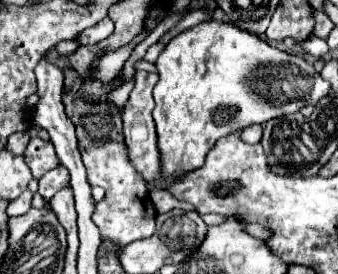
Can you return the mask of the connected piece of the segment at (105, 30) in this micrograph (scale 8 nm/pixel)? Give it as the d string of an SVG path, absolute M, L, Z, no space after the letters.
M107 16L107 18L103 18L101 22L97 22L95 26L85 28L85 30L75 38L75 42L77 42L79 46L87 46L89 42L97 44L97 42L103 40L103 38L109 38L109 36L113 34L113 30L115 30L115 24L113 24L113 20Z

